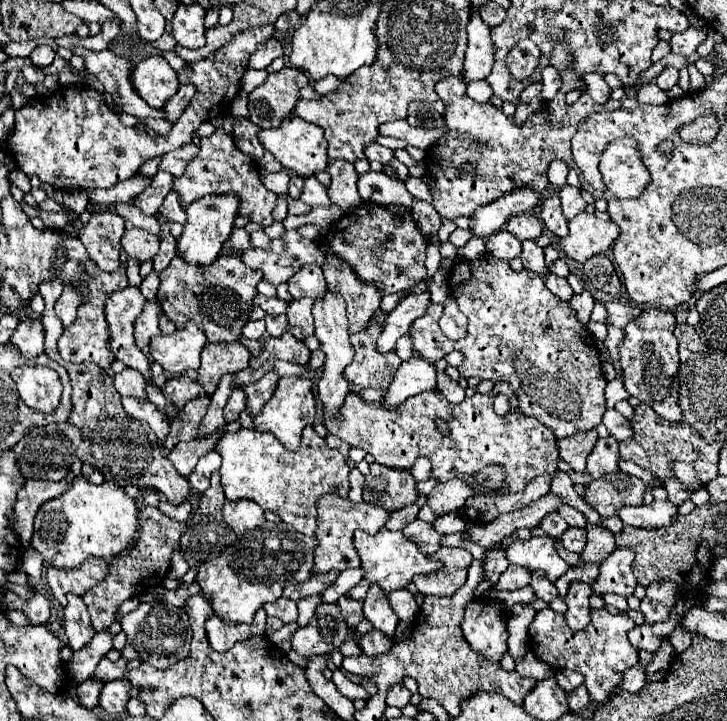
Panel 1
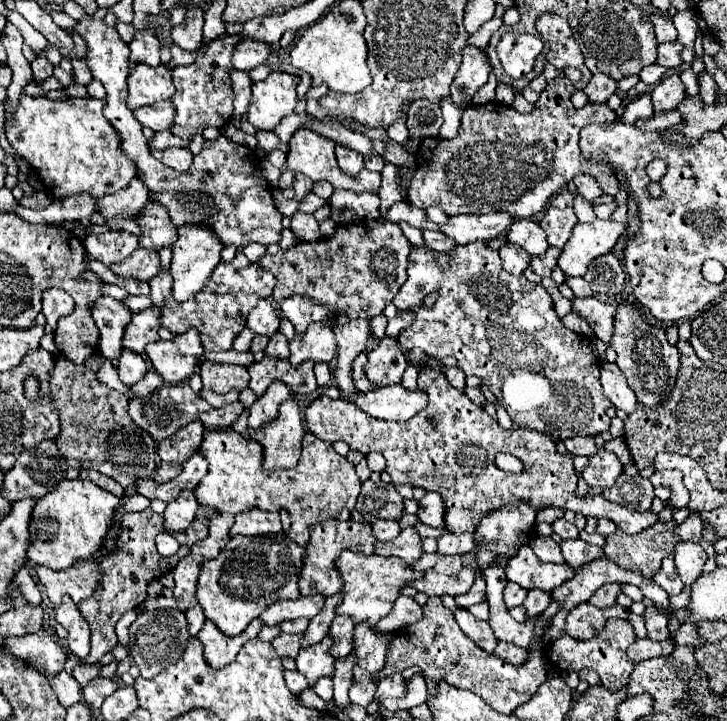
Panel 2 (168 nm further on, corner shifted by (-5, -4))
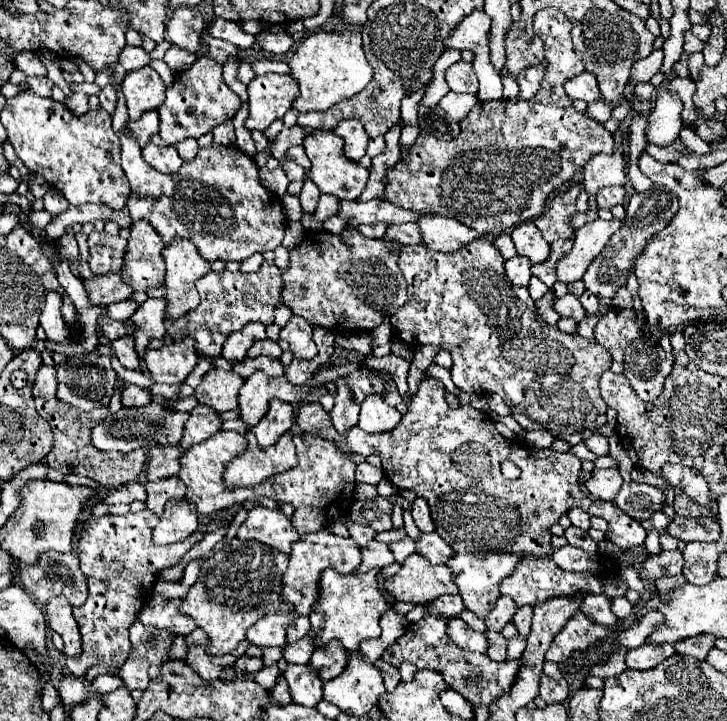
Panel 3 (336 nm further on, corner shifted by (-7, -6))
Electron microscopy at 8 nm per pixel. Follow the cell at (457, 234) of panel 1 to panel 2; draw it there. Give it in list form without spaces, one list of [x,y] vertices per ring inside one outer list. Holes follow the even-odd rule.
[[[422,231],[422,237],[424,237],[424,243],[428,249],[434,249],[434,251],[450,251],[454,249],[454,241],[450,241],[444,233],[440,231]]]

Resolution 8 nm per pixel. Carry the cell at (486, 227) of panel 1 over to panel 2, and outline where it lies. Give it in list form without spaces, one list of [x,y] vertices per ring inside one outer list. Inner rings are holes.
[[[488,213],[488,215],[454,215],[448,217],[446,225],[432,223],[432,229],[442,231],[450,239],[456,241],[456,245],[468,245],[476,239],[492,241],[500,237],[508,225],[510,225],[508,213]]]

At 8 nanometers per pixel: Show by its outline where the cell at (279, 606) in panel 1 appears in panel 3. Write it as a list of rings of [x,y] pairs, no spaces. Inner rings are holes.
[[[298,617],[298,619],[290,625],[290,629],[288,629],[288,633],[286,633],[286,641],[288,641],[288,643],[294,643],[294,641],[302,639],[304,635],[308,635],[310,627],[312,627],[312,625],[308,623],[308,617]]]

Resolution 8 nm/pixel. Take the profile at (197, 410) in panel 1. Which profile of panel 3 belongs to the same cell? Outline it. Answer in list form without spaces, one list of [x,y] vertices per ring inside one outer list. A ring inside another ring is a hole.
[[[156,445],[150,449],[148,453],[148,469],[146,469],[146,477],[148,481],[158,481],[170,475],[178,475],[180,471],[180,455],[186,449],[182,445],[174,445],[174,447],[164,447],[164,445]]]

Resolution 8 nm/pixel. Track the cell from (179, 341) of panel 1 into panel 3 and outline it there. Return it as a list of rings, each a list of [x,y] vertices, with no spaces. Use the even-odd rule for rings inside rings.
[[[182,337],[162,349],[148,349],[144,353],[144,361],[156,383],[180,385],[198,363],[198,353],[194,349],[194,341],[190,337]]]

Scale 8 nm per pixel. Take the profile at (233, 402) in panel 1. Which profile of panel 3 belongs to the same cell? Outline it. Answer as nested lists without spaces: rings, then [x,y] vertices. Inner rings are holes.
[[[194,407],[190,411],[190,419],[184,425],[184,437],[182,437],[182,447],[190,447],[194,443],[202,443],[204,439],[210,439],[216,431],[220,431],[222,419],[216,415],[216,411],[208,411],[208,407]]]

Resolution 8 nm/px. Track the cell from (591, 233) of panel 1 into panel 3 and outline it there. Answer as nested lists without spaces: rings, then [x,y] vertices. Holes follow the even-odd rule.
[[[596,219],[596,221],[602,221],[602,225],[600,225],[602,231],[600,233],[596,229],[598,223],[588,223],[582,229],[576,231],[572,251],[568,255],[564,255],[556,265],[558,281],[562,281],[562,283],[580,281],[582,275],[586,273],[590,261],[604,251],[610,237],[622,227],[622,221],[616,221],[616,219],[612,219],[612,221]]]

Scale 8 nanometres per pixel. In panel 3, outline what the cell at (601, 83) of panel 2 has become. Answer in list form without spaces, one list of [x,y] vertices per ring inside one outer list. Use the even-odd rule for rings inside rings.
[[[584,71],[582,75],[570,79],[566,85],[564,85],[566,93],[570,99],[582,99],[586,103],[592,103],[592,101],[598,101],[602,95],[600,95],[600,89],[598,89],[598,83],[596,83],[596,77],[588,71]]]

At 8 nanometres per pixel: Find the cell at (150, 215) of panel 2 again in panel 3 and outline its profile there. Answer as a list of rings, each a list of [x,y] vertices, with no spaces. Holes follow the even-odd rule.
[[[146,219],[136,221],[130,227],[122,277],[134,291],[148,291],[164,283],[164,247],[164,241],[160,239],[160,235],[156,235],[156,229]]]

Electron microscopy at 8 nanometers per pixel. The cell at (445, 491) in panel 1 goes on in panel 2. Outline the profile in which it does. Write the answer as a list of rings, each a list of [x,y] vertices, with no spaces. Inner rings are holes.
[[[430,491],[418,501],[418,505],[420,505],[420,509],[418,509],[416,517],[420,519],[420,523],[440,529],[442,527],[442,517],[444,517],[444,513],[442,513],[442,497],[438,497],[438,493]]]

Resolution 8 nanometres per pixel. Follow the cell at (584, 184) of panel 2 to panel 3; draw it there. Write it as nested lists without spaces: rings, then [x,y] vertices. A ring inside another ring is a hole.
[[[620,131],[614,133],[614,139],[614,155],[594,155],[582,169],[582,187],[588,195],[596,195],[602,187],[626,183],[626,167],[620,149]]]

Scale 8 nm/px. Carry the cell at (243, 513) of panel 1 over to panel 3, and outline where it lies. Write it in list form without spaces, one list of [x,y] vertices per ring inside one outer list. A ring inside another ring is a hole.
[[[256,505],[248,511],[248,517],[240,525],[236,537],[240,541],[260,541],[288,553],[292,549],[292,543],[298,539],[298,533],[282,511]]]

